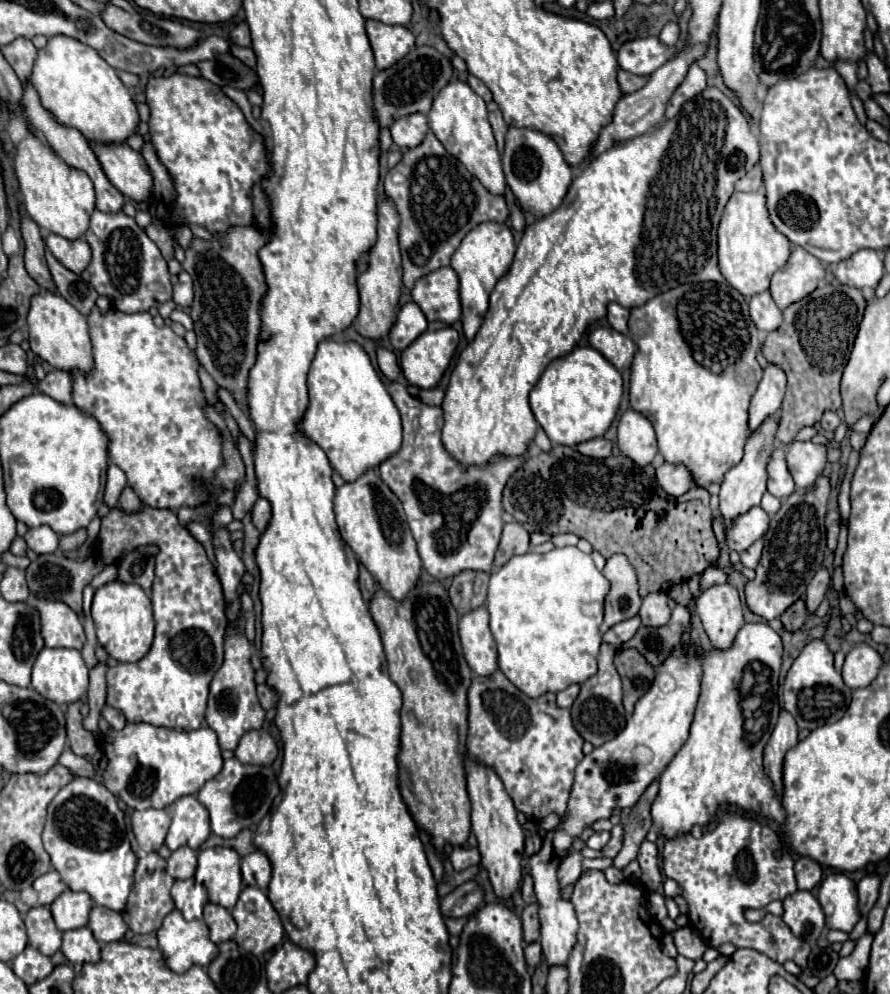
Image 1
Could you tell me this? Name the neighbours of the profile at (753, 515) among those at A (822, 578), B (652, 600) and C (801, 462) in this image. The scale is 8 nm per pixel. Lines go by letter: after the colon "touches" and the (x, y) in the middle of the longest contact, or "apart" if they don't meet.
A: apart
B: apart
C: apart

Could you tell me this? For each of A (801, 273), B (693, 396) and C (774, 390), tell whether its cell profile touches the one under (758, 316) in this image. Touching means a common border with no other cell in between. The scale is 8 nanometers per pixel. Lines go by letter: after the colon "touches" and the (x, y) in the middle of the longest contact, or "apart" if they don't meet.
A: touches (774, 300)
B: touches (751, 319)
C: apart

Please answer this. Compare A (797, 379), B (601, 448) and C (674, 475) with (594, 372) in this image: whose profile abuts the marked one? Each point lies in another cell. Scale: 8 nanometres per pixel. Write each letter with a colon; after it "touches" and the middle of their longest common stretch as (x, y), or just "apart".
A: apart
B: touches (589, 439)
C: apart

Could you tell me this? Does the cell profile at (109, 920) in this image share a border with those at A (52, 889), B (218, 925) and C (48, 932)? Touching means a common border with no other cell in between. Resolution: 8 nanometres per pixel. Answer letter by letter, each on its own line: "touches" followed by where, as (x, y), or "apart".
A: apart
B: apart
C: apart

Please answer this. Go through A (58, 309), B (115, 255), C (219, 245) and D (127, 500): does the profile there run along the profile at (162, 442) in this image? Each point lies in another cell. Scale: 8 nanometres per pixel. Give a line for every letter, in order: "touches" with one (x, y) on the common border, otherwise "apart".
A: touches (91, 351)
B: touches (130, 312)
C: touches (197, 358)
D: touches (136, 494)

